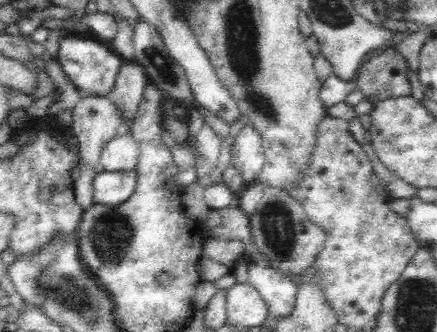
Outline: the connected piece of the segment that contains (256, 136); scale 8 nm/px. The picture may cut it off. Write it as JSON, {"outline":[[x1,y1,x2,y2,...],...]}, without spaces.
{"outline":[[246,124,235,136,230,155,230,164,238,169,247,187,259,182,259,172,264,164,264,150,261,135,250,124]]}

